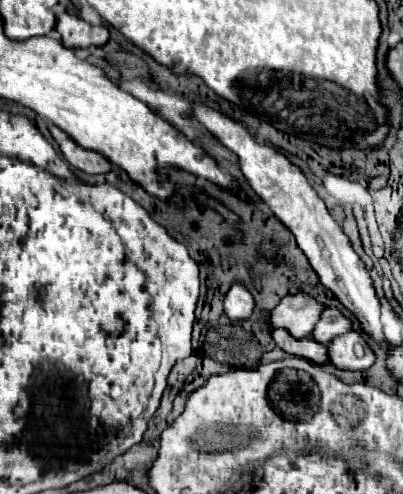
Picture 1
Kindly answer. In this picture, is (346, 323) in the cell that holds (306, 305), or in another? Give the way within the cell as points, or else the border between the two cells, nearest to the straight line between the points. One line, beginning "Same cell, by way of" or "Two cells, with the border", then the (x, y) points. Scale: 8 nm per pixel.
Two cells, with the border (311, 337), (311, 333), (314, 331), (315, 325), (319, 322), (319, 317), (321, 317), (321, 315), (324, 313), (324, 310), (327, 307)

